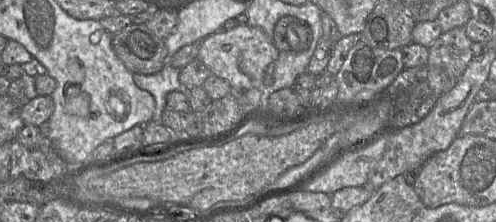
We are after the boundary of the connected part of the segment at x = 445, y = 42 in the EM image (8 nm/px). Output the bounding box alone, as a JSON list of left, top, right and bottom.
[428,26,473,82]

